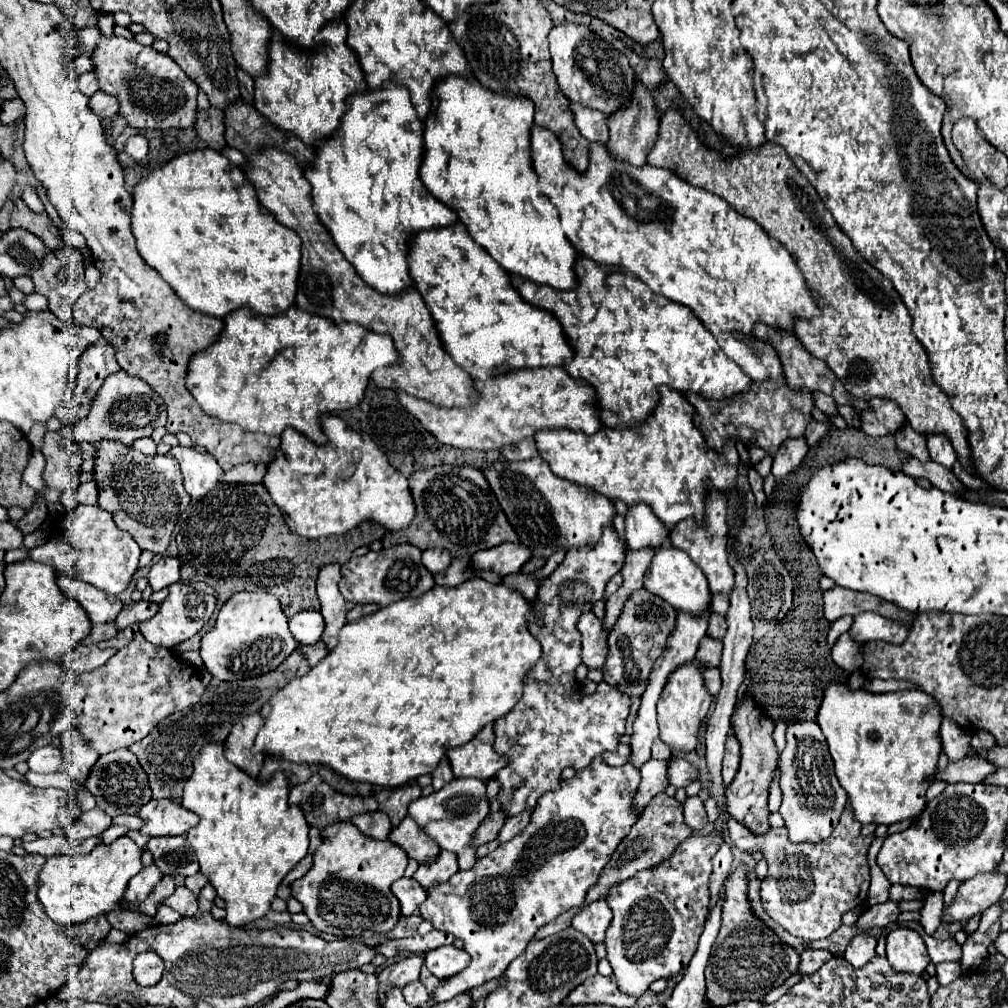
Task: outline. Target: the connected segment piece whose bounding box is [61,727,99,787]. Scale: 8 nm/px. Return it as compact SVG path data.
M69 727L63 733L63 773L67 773L81 787L85 785L91 767L99 759L99 753L83 743L83 737L75 727Z

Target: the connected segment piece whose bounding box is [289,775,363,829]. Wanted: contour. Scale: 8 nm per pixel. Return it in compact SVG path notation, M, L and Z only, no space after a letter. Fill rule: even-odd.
M311 775L309 781L291 787L289 793L291 805L299 805L303 809L309 825L325 829L331 823L349 821L353 815L363 813L361 797L345 795L345 807L341 807L343 795L335 793L327 783L321 783L319 779L319 775Z

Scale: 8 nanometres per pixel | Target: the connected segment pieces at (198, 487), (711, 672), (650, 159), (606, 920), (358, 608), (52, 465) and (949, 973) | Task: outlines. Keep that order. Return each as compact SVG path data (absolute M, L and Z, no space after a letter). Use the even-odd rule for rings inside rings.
M173 447L171 455L179 461L183 473L183 485L193 501L205 497L223 475L223 469L209 453L199 453L193 447Z
M701 665L699 669L703 673L703 681L707 685L707 691L711 693L711 697L717 697L719 689L721 689L721 683L723 683L721 669L719 667L705 667L705 665Z
M671 109L661 119L659 137L647 155L647 163L667 167L693 187L725 199L737 213L753 219L775 237L797 259L823 311L819 321L797 321L795 337L799 337L803 347L813 353L813 357L825 361L853 397L863 401L875 397L891 399L917 433L925 437L949 437L961 467L977 475L971 461L967 429L959 413L951 407L949 397L935 385L929 357L911 333L911 315L899 293L895 293L895 287L883 273L871 267L853 249L849 237L837 227L821 197L791 163L785 149L765 143L753 153L741 153L733 159L721 157L717 151L705 149L685 119ZM765 155L773 155L773 159Z
M595 901L573 917L573 927L587 935L593 943L603 943L605 931L611 925L611 909L605 901Z
M355 605L355 607L347 613L347 621L355 621L355 619L359 619L359 617L363 617L363 615L373 613L375 609L377 609L377 605Z
M55 432L45 433L43 439L43 455L47 459L47 467L43 473L43 479L49 487L57 491L75 491L79 485L77 476L71 467L81 467L83 461L75 461L71 455L65 455L65 451L53 449L53 445L61 447L61 435Z
M939 963L937 965L937 981L939 985L949 985L951 981L955 981L961 975L961 967L959 963Z

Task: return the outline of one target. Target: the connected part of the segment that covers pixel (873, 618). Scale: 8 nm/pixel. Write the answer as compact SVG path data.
M859 613L853 619L853 625L849 629L849 635L857 643L867 643L867 641L889 641L889 643L903 643L909 633L907 625L895 623L891 619L885 619L877 613Z

